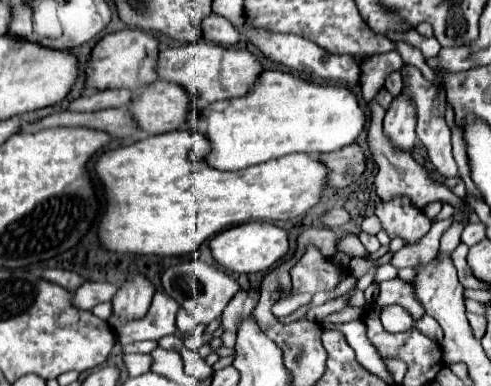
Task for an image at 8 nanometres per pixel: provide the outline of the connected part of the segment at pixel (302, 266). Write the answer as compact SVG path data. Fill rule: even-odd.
M309 244L299 262L291 268L291 294L329 292L335 290L341 280L341 268L325 258L317 246Z

